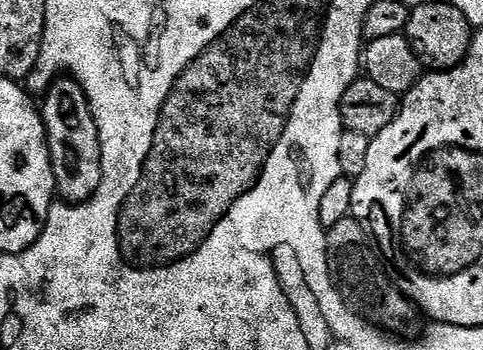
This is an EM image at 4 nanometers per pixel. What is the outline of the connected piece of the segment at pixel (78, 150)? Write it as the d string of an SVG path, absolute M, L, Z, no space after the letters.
M58 78L46 92L46 101L41 101L40 111L46 131L46 141L50 151L50 161L54 171L54 186L57 195L67 204L83 204L91 200L102 181L102 151L100 150L100 134L96 126L96 118L90 109L90 103L81 83L74 78Z

